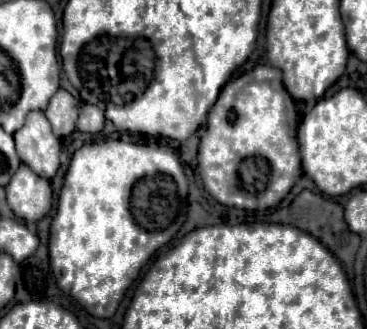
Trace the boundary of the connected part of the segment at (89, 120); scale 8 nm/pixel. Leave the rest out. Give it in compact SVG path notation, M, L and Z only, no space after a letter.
M91 104L81 106L81 114L79 114L79 120L77 120L77 130L97 134L97 132L103 130L103 124L105 124L103 110L99 110L97 106L91 106Z

